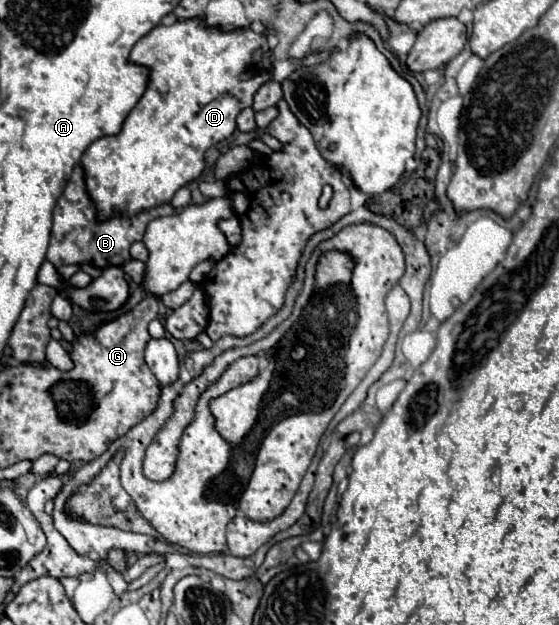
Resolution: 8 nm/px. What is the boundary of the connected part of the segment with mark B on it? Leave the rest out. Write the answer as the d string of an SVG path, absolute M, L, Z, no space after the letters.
M77 165L53 211L53 231L51 231L51 243L47 249L47 261L51 261L55 267L61 267L67 263L75 263L75 265L89 263L101 269L111 265L123 265L125 261L131 259L129 245L143 239L147 223L151 219L173 215L173 213L175 213L175 207L171 203L161 203L157 207L139 211L133 217L109 217L105 221L99 221L95 203L91 201L85 187L85 171L81 165Z

